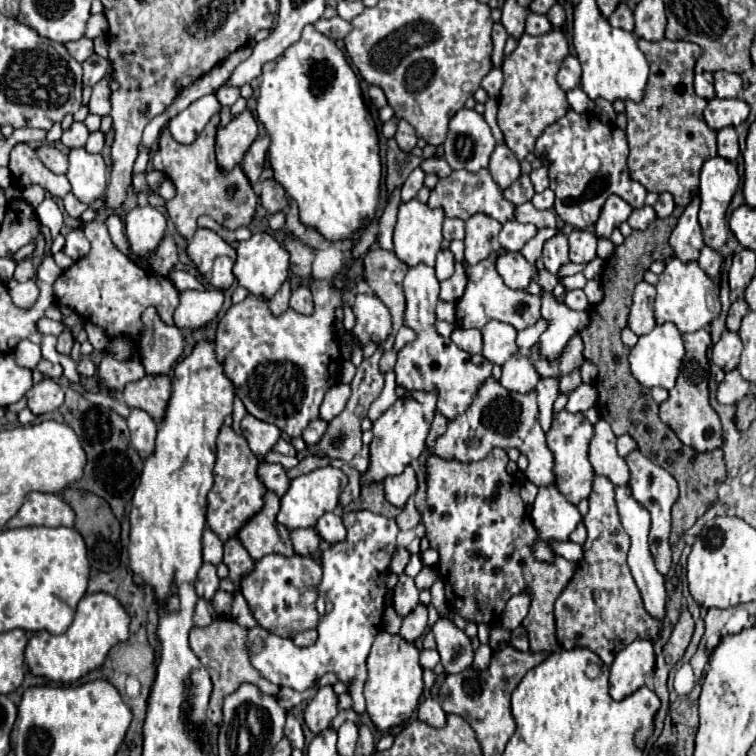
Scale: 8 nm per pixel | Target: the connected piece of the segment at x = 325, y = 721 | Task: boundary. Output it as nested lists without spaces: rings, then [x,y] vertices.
[[[332,686],[318,688],[318,694],[308,702],[304,710],[304,722],[310,728],[310,732],[320,734],[330,726],[332,718],[338,714],[336,702],[338,702],[338,696],[334,694]]]

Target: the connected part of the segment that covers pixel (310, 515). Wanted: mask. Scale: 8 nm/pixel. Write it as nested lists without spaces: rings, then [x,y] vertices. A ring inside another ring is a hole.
[[[324,466],[324,468],[316,468],[308,474],[302,474],[298,478],[294,478],[290,482],[288,492],[282,496],[280,500],[280,512],[278,512],[278,522],[284,524],[288,530],[296,530],[296,528],[314,528],[318,518],[324,512],[334,512],[340,500],[340,494],[344,490],[344,486],[348,484],[348,478],[342,470],[334,468],[334,466]]]

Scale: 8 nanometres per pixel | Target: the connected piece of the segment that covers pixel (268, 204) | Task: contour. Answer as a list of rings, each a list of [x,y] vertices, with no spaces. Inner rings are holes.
[[[274,178],[262,182],[260,202],[262,202],[262,206],[264,206],[270,214],[274,214],[274,212],[278,212],[278,210],[284,210],[284,208],[288,206],[286,192],[284,192],[284,188],[282,188]]]

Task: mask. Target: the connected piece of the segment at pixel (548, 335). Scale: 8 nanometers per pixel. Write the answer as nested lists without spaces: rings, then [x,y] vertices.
[[[540,292],[542,300],[542,318],[548,322],[546,330],[538,340],[538,354],[550,364],[558,364],[564,346],[568,346],[574,334],[580,334],[588,326],[588,310],[572,310],[564,306],[552,292]]]

